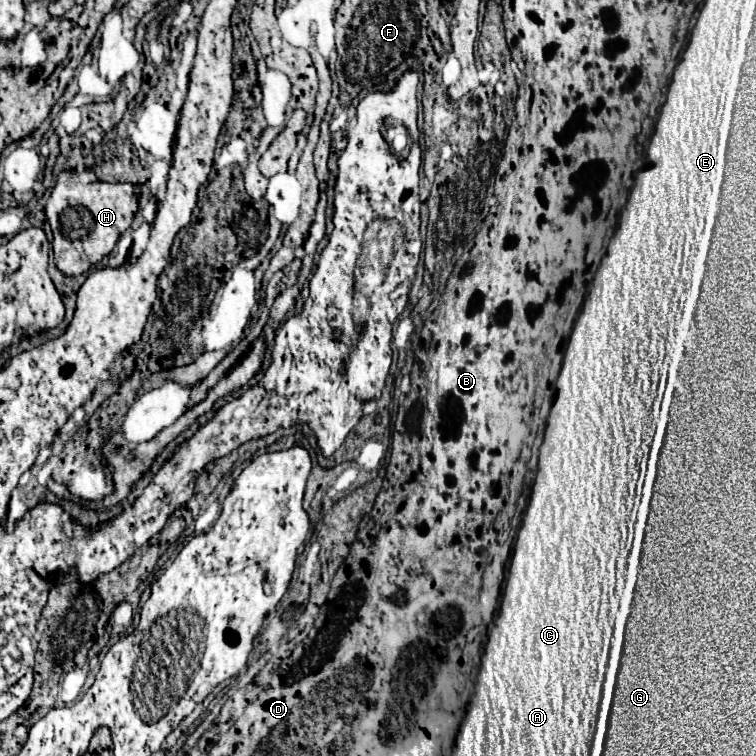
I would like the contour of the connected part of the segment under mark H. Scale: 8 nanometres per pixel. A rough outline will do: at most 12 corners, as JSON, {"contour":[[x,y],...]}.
{"contour":[[61,172],[45,204],[57,268],[87,272],[131,226],[131,184]]}

